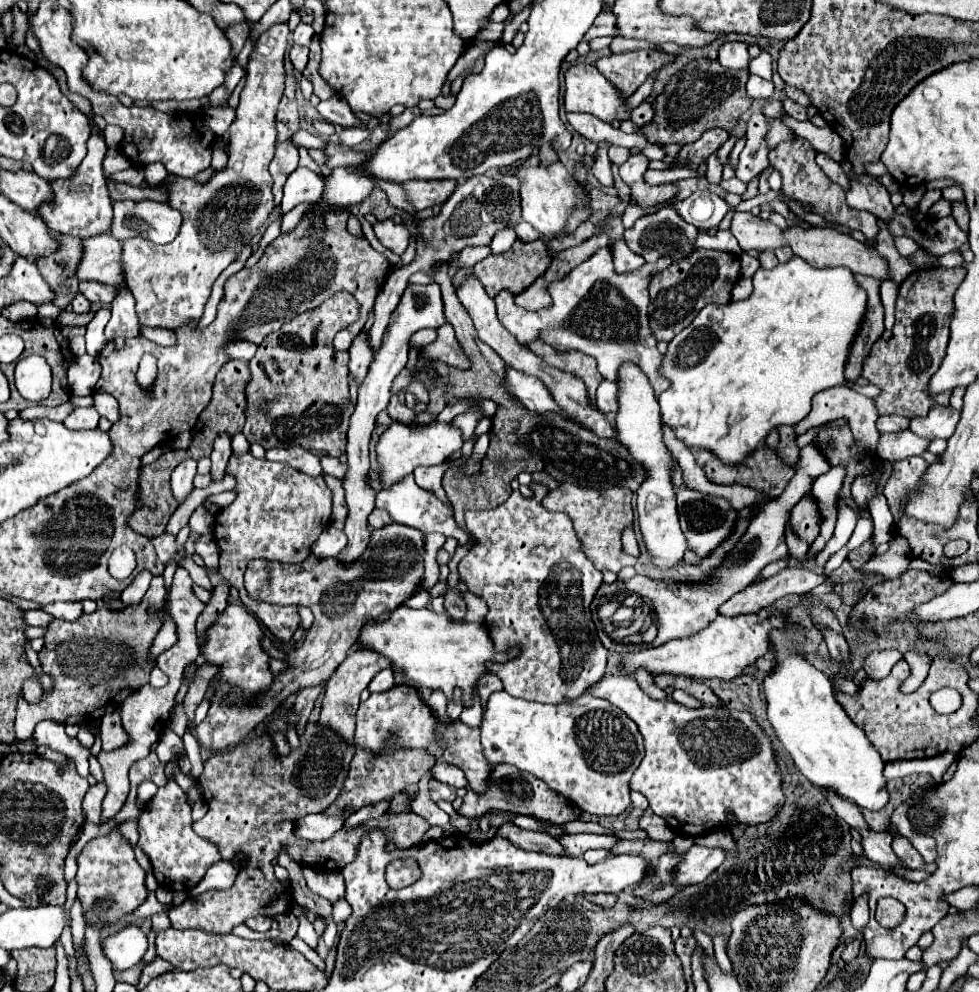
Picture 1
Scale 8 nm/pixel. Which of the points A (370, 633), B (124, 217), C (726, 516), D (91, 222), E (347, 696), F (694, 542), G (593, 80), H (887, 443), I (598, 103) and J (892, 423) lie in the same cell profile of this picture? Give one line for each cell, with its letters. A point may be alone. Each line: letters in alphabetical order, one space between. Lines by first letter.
A
B
C F
D
E
G I
H
J

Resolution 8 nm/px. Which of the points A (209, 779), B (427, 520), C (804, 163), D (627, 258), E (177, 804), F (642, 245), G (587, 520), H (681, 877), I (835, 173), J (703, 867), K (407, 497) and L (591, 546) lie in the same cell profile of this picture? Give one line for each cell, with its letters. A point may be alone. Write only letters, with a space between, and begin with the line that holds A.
A
B K
C
D
E
F
G L
H J
I

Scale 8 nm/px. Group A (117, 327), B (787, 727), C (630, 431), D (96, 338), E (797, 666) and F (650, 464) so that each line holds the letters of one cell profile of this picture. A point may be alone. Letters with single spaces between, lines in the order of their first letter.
A
B E
C F
D

